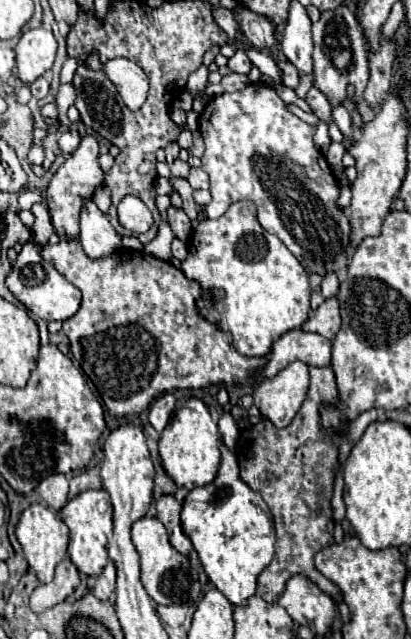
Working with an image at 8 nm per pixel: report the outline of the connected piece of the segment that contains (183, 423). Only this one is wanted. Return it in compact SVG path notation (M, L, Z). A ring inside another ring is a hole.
M189 399L179 405L173 419L165 427L159 439L159 455L163 461L163 469L167 475L175 481L177 487L193 489L193 487L205 487L205 483L211 483L217 475L217 467L221 463L221 437L217 423L213 421L209 409L199 399Z

